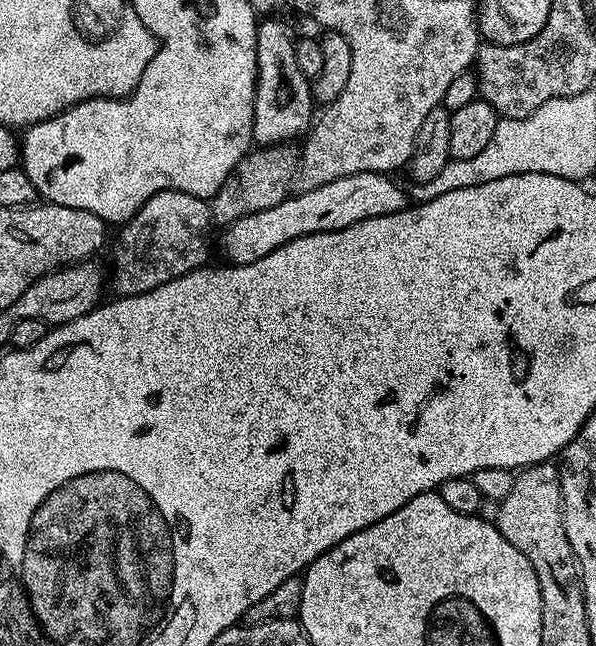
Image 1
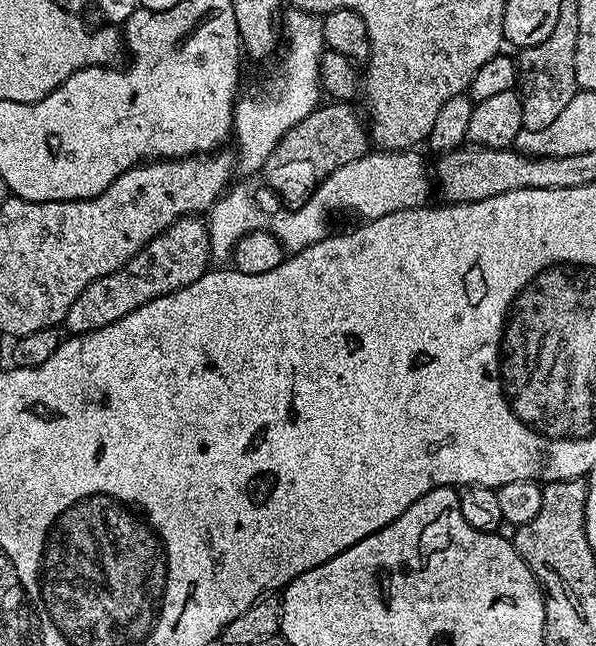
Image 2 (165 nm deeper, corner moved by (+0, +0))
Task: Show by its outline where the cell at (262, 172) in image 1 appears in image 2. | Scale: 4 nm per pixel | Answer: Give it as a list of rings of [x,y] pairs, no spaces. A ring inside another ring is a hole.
[[[328,102],[328,105],[326,104],[318,106],[306,118],[302,118],[302,122],[298,122],[298,126],[291,128],[280,139],[278,146],[274,146],[274,150],[262,165],[265,182],[284,199],[288,210],[301,208],[312,197],[316,187],[327,176],[334,174],[334,170],[338,170],[338,166],[346,166],[346,162],[365,159],[370,151],[370,136],[366,131],[365,121],[362,116],[362,121],[360,121],[359,114],[352,109],[353,105],[348,102]]]

